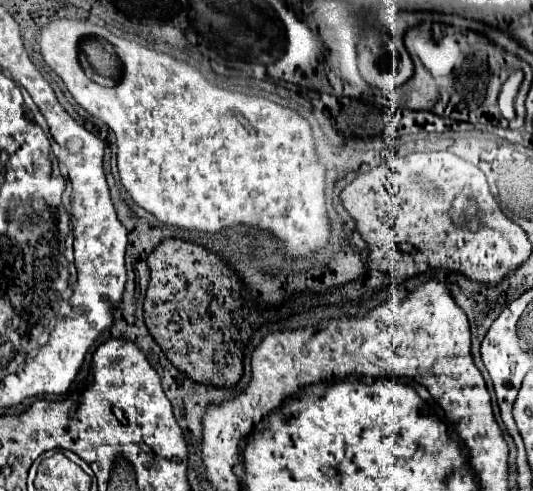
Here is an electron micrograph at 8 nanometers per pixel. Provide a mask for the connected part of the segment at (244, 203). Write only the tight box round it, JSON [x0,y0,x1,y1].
[39,19,329,257]

